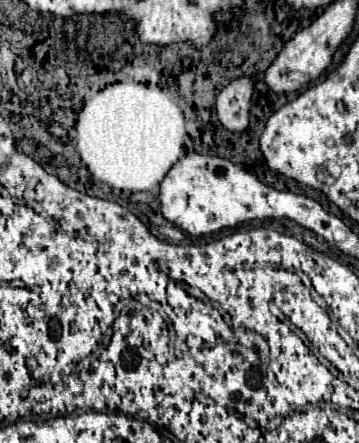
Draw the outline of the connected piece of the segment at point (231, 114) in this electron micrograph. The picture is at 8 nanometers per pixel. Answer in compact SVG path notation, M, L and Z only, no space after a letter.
M252 78L232 80L216 98L216 114L230 132L244 132L249 126Z

